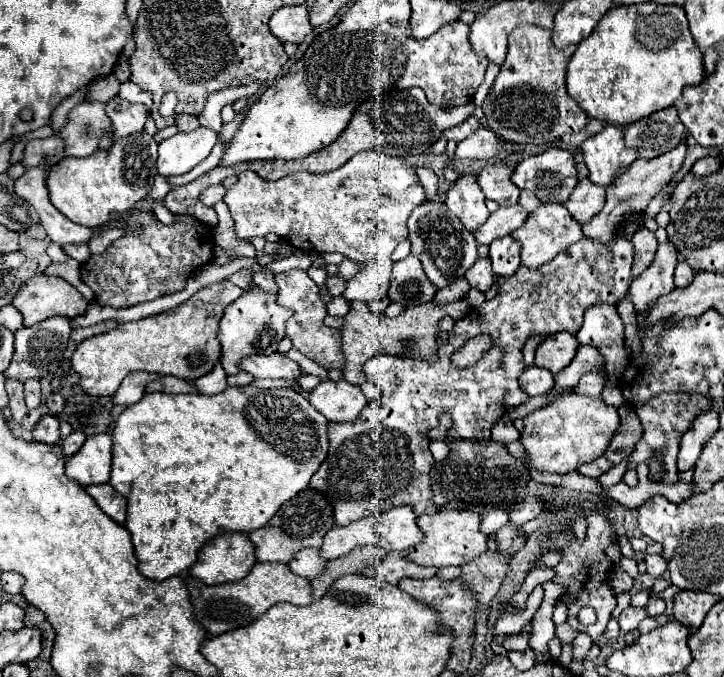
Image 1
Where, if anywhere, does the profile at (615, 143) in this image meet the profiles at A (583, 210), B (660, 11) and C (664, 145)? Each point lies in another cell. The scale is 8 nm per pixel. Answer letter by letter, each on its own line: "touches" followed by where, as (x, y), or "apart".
A: touches (595, 183)
B: touches (614, 124)
C: touches (626, 144)

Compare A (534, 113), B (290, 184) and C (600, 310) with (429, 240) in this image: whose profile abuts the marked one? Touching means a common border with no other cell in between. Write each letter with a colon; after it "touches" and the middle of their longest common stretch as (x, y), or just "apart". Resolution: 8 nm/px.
A: apart
B: touches (409, 217)
C: apart

